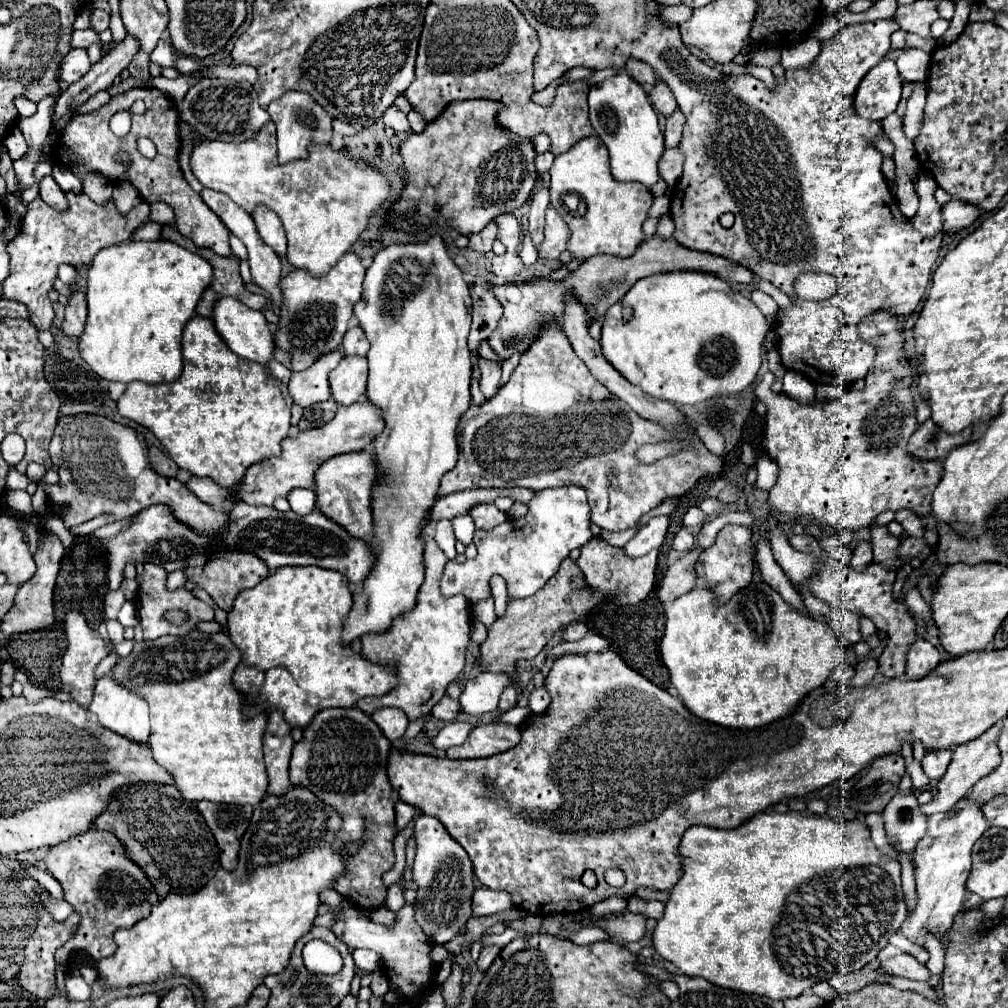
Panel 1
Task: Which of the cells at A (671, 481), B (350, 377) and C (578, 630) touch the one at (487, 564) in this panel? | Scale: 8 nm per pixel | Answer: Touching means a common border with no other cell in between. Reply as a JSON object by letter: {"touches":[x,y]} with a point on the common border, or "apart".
{"A":{"touches":[577,486]},"B":"apart","C":"apart"}

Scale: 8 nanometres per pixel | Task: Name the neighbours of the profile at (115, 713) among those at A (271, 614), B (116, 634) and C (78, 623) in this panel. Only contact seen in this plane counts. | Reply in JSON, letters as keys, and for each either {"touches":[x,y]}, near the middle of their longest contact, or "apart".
{"A":"apart","B":"apart","C":{"touches":[92,698]}}

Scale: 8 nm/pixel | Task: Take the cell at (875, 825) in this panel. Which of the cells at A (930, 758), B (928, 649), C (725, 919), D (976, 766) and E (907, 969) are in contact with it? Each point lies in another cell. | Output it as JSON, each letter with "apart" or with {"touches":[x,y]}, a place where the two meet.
{"A":"apart","B":"apart","C":{"touches":[875,844]},"D":"apart","E":"apart"}

